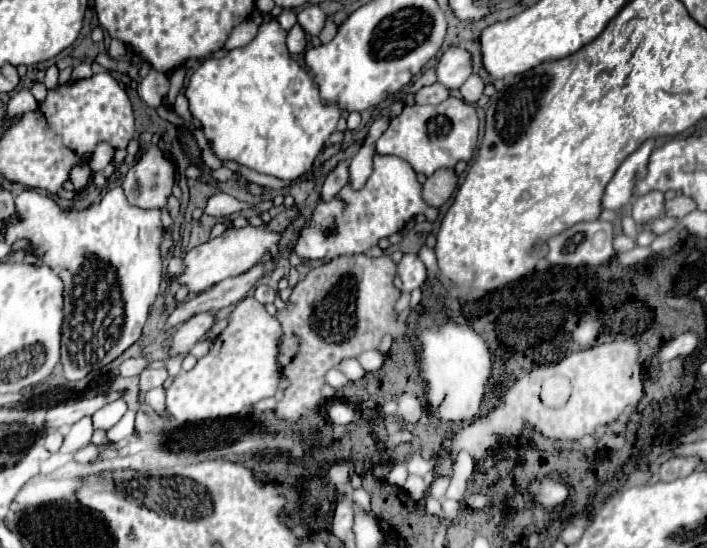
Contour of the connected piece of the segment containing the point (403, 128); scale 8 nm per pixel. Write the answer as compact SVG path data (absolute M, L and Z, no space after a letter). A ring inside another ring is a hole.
M448 98L436 106L408 104L402 114L392 118L388 130L376 140L378 154L394 154L406 160L416 172L426 176L438 168L454 168L458 160L470 160L478 140L478 116L472 104Z

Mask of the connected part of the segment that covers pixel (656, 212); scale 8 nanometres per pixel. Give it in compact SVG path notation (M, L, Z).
M648 192L644 196L638 196L636 202L632 204L632 218L636 220L636 224L658 218L658 216L662 216L662 206L664 206L664 194Z

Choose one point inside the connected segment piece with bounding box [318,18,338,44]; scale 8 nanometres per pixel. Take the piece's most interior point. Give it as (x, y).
(328, 32)

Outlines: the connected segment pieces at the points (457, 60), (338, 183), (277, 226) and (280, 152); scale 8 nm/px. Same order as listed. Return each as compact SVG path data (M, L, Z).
M448 48L438 62L436 74L438 82L444 84L448 90L458 90L472 74L470 54L462 48Z
M348 161L339 162L328 174L322 189L321 198L324 201L330 201L349 180Z
M296 204L290 206L290 208L286 208L284 212L280 212L276 218L272 218L272 222L266 224L268 232L284 232L284 230L294 222L296 212L298 212L298 210L296 210Z
M272 20L262 24L258 36L244 48L230 50L224 58L206 58L192 74L186 88L186 98L194 118L202 124L204 134L212 142L212 150L220 160L234 160L246 168L276 176L280 180L296 180L312 168L324 142L336 130L340 110L320 102L310 74L288 54L284 44L286 34L288 32Z

